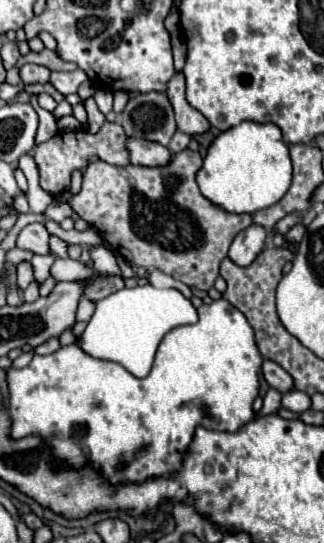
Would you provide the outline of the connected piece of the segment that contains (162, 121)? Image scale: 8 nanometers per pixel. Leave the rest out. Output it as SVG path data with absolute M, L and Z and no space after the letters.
M152 91L132 97L120 117L128 137L168 145L176 131L174 111L166 93Z

